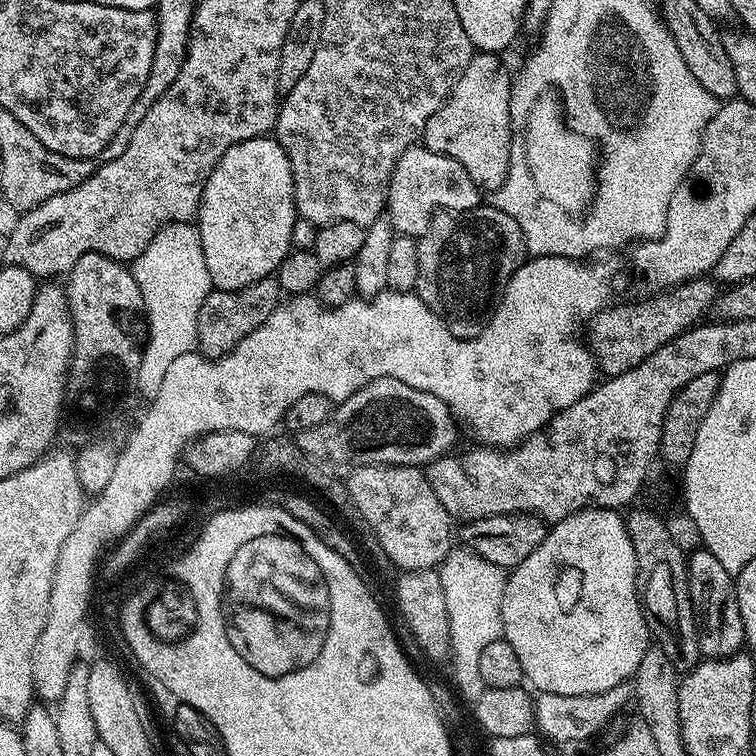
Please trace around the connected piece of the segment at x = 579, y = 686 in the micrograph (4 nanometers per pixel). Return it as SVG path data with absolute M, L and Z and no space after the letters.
M589 506L578 512L572 512L564 520L557 520L547 529L544 539L524 562L507 573L505 594L502 595L502 633L503 639L514 646L514 654L518 654L518 662L522 662L524 680L532 683L533 689L554 694L570 694L571 696L589 696L610 690L614 686L631 681L638 670L638 662L642 662L642 654L650 647L650 620L644 611L642 593L636 587L636 559L634 546L628 533L628 525L623 515L615 508Z

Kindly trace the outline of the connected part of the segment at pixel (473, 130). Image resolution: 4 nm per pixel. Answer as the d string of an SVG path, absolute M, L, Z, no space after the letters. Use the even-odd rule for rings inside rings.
M477 51L462 70L448 101L426 122L423 147L454 158L481 190L495 190L506 182L514 125L510 114L513 73L495 52Z

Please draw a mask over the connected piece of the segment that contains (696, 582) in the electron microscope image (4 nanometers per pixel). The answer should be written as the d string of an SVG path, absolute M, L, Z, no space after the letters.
M703 546L697 547L697 552L689 551L686 556L688 565L688 592L692 596L692 609L698 613L696 617L696 633L700 643L700 655L704 658L723 658L735 656L745 647L742 614L738 614L738 598L736 597L736 581L728 571Z

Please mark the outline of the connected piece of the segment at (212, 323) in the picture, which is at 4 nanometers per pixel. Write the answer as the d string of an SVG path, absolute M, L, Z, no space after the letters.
M275 275L262 278L258 282L250 282L250 286L242 286L238 290L213 290L209 292L206 302L202 302L202 310L198 310L198 330L196 331L196 348L201 356L225 356L246 338L282 303L282 289Z

